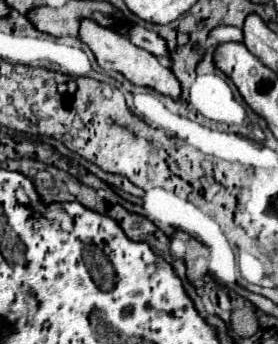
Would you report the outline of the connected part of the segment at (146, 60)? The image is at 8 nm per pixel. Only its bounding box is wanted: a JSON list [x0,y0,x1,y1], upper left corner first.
[80,19,182,101]

